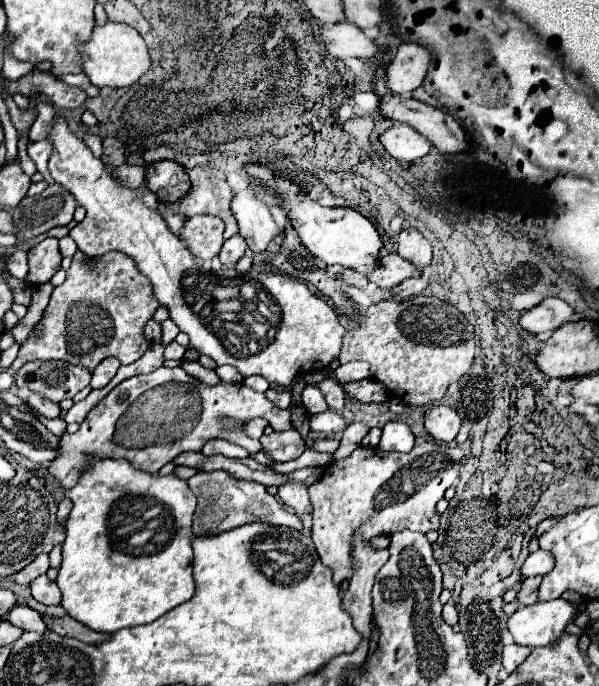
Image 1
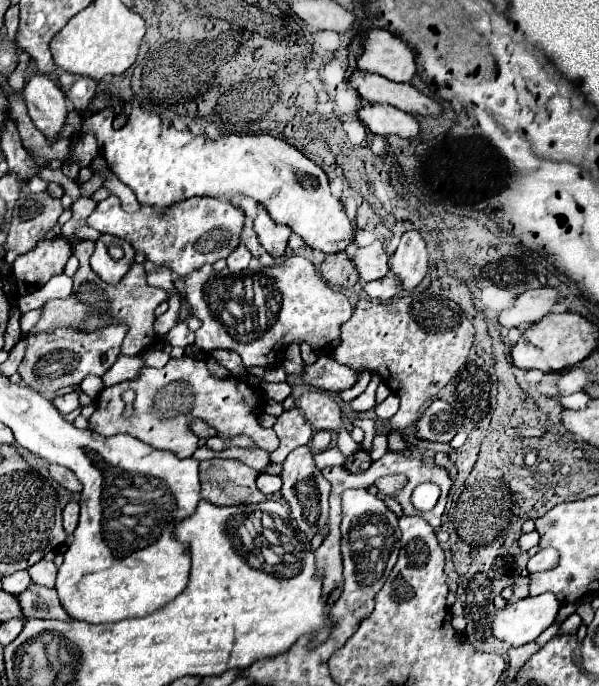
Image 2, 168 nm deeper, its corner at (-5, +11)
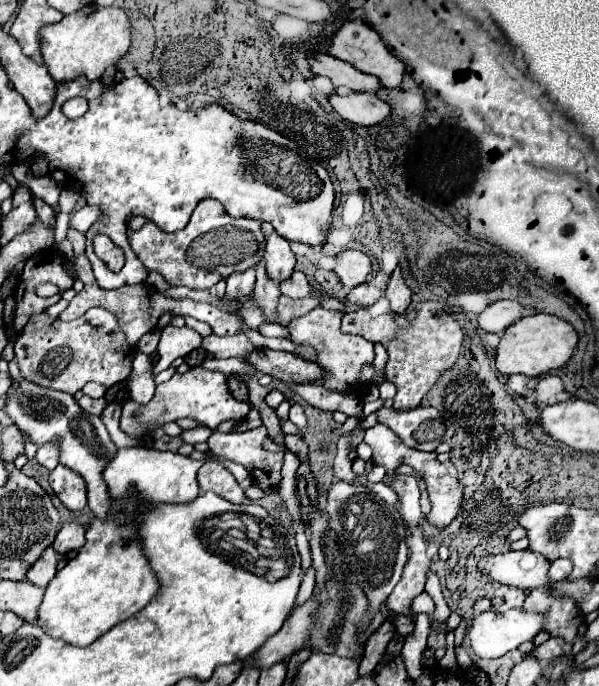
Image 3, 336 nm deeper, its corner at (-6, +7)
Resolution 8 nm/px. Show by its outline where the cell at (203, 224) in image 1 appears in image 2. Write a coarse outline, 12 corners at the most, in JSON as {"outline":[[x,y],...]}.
{"outline":[[116,196],[86,224],[180,278],[238,248],[244,212],[188,198],[128,214]]}

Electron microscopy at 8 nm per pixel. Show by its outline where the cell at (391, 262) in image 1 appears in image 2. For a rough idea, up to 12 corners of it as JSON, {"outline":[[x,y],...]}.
{"outline":[[382,242],[358,248],[350,258],[360,282],[384,278],[388,256]]}

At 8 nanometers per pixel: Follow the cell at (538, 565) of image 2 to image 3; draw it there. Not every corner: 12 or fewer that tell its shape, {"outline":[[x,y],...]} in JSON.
{"outline":[[567,558],[551,562],[547,576],[559,582],[571,572]]}

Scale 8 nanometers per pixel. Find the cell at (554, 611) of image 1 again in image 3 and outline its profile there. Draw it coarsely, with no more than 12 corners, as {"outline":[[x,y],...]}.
{"outline":[[523,608],[473,618],[477,656],[499,658],[543,630],[545,614]]}

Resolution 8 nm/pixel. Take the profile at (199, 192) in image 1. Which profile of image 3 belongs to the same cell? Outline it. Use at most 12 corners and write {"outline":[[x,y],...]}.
{"outline":[[257,262],[255,294],[263,312],[271,316],[279,286],[265,272],[265,262]]}

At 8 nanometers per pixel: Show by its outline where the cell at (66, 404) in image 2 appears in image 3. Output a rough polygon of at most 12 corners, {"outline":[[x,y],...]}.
{"outline":[[83,396],[77,400],[83,412],[101,414],[105,398]]}

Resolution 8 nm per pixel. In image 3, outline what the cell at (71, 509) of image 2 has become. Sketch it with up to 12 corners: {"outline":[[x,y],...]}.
{"outline":[[77,522],[63,524],[53,548],[57,554],[79,550],[85,528]]}

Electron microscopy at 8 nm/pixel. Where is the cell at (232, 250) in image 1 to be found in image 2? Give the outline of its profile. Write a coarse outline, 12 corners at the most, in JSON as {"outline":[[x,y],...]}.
{"outline":[[240,244],[228,256],[228,270],[236,276],[250,266],[252,254]]}

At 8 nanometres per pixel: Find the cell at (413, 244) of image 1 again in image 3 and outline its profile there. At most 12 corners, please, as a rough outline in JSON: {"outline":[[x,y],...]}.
{"outline":[[401,268],[391,274],[385,296],[395,314],[405,314],[411,290]]}

